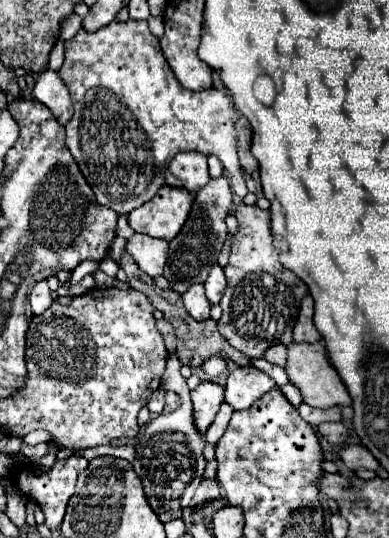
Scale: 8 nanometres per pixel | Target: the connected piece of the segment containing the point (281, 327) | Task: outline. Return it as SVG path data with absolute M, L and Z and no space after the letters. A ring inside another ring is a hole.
M238 204L236 218L238 218L240 226L238 226L238 234L232 242L230 260L224 268L228 286L220 300L224 314L218 320L218 330L236 350L244 352L248 358L262 358L270 346L274 346L274 344L290 346L294 342L292 328L296 324L296 314L300 310L300 302L308 294L308 286L296 274L292 274L278 262L278 258L276 258L278 252L272 246L272 238L270 238L270 212L268 210L260 210L258 206Z

